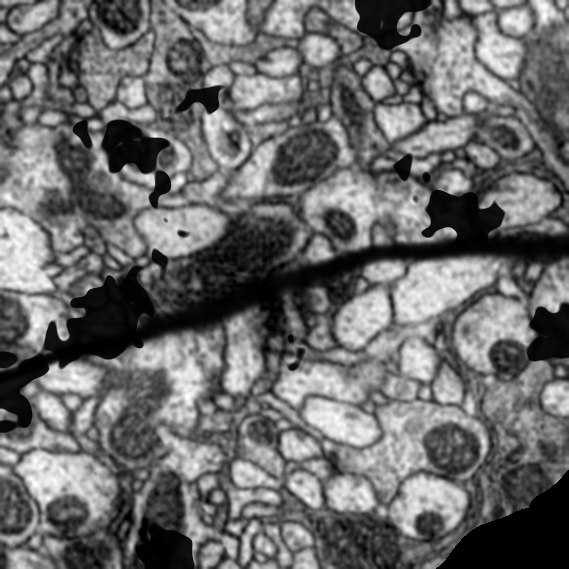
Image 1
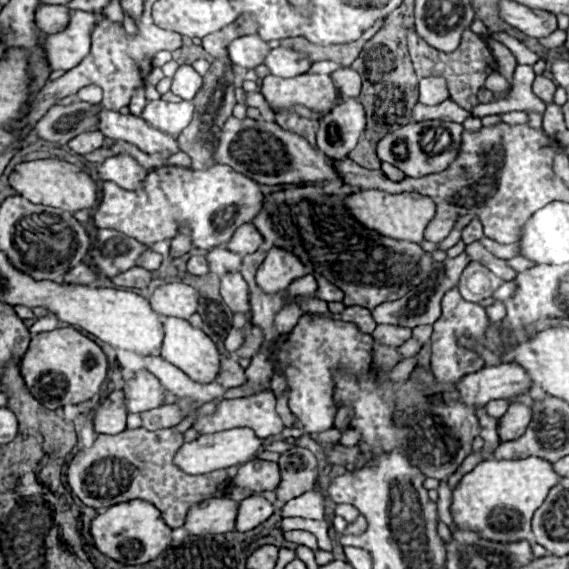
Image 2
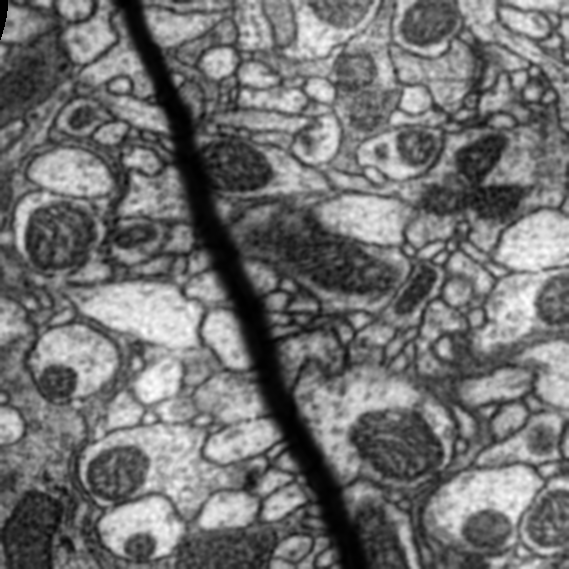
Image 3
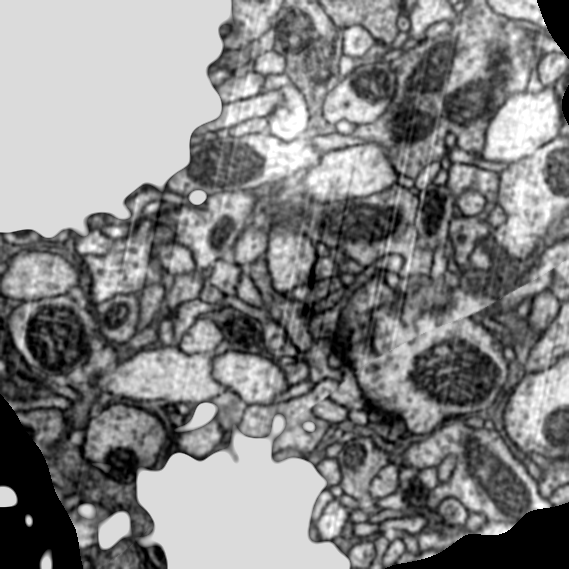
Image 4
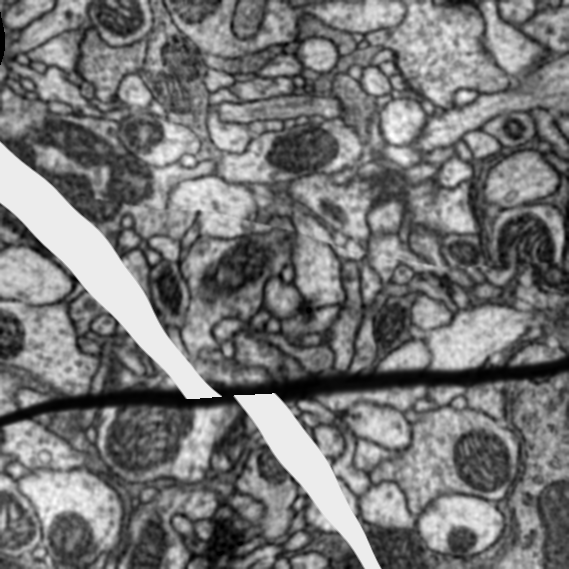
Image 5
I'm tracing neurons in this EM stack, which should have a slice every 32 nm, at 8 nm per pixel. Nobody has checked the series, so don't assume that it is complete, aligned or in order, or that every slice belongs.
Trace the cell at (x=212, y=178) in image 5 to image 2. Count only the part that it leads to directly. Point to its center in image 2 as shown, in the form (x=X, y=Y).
(x=402, y=218)

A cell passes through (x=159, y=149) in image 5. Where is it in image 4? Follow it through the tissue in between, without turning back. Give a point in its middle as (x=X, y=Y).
(x=364, y=95)

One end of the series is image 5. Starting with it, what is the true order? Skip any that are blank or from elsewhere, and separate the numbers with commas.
5, 4, 3, 1, 2

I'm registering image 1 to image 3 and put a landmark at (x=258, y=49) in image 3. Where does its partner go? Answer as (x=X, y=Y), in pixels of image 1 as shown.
(x=281, y=37)

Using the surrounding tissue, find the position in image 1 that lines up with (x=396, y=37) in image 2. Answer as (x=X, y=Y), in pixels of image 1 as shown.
(x=167, y=34)

